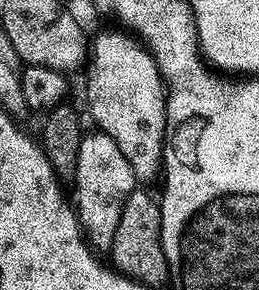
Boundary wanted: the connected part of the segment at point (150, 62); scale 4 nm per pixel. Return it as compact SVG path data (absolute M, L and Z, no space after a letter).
M126 32L101 33L91 41L91 60L88 62L89 78L85 81L85 105L94 116L97 129L106 133L123 151L123 159L131 165L138 182L158 180L163 169L163 146L165 144L165 98L166 86L161 73L148 49Z

